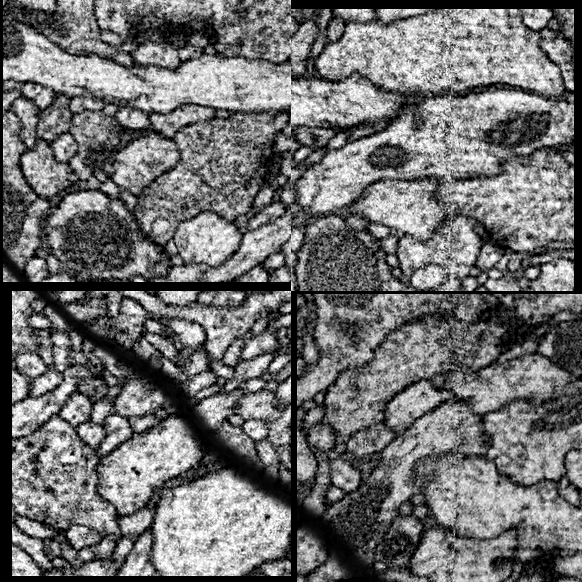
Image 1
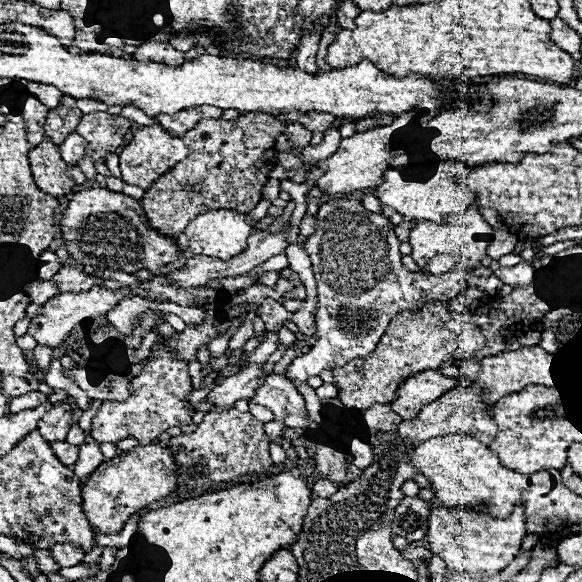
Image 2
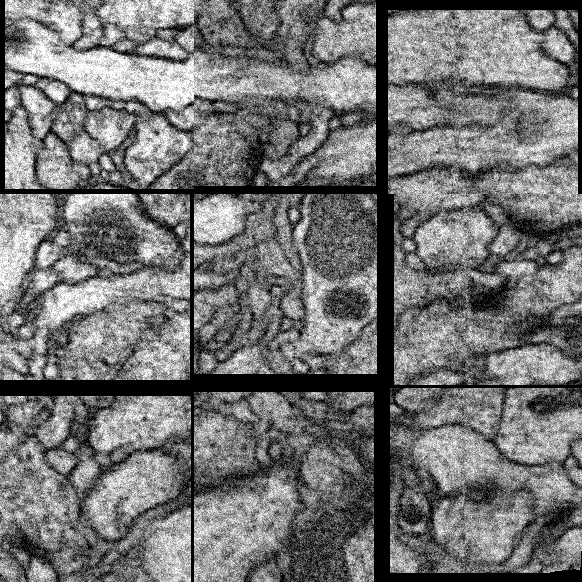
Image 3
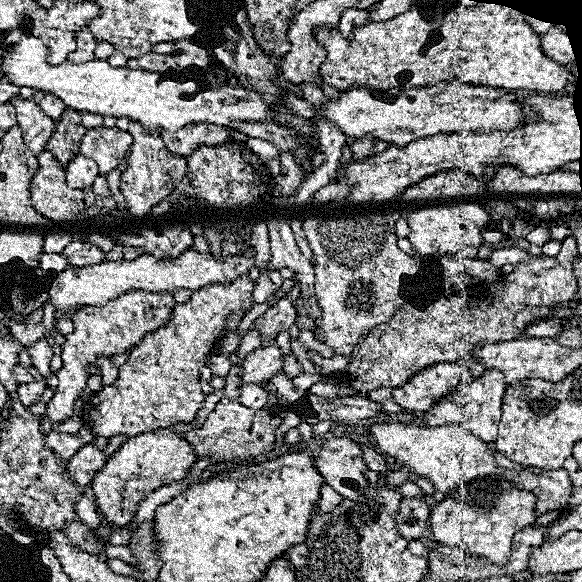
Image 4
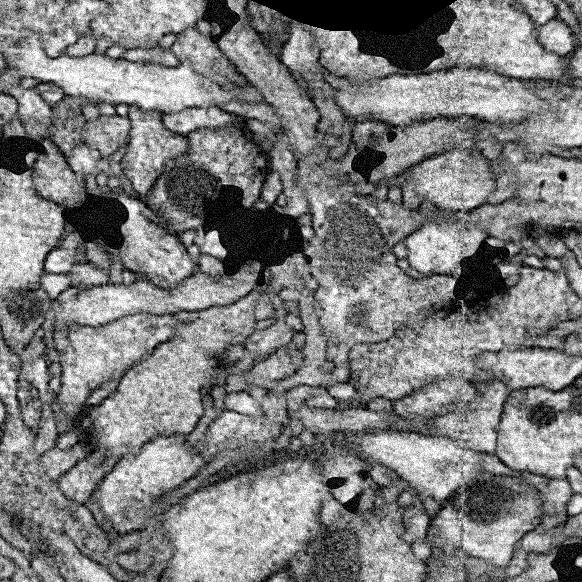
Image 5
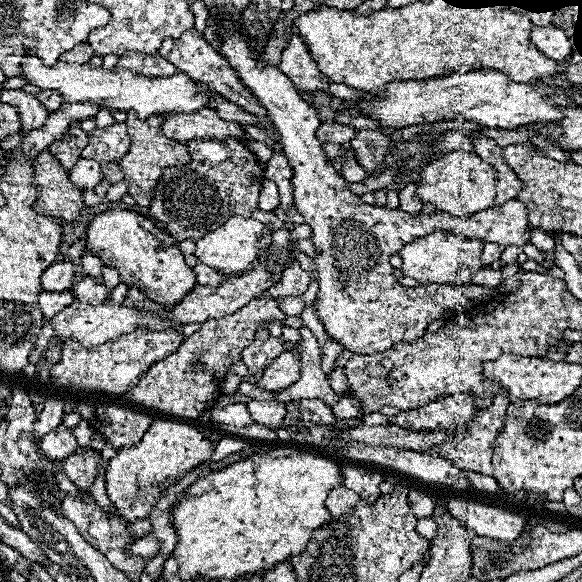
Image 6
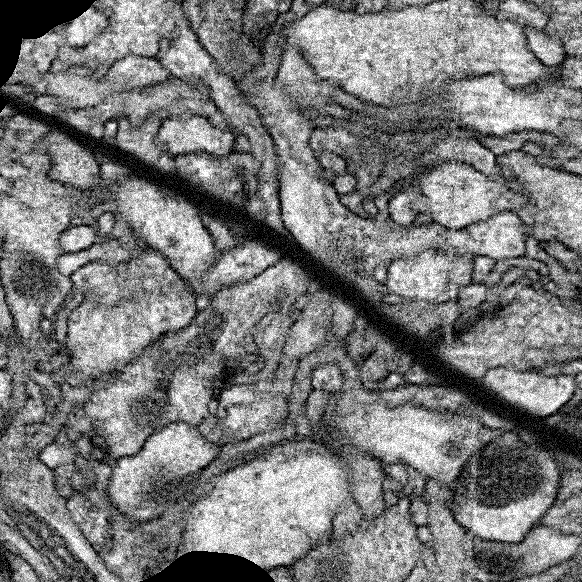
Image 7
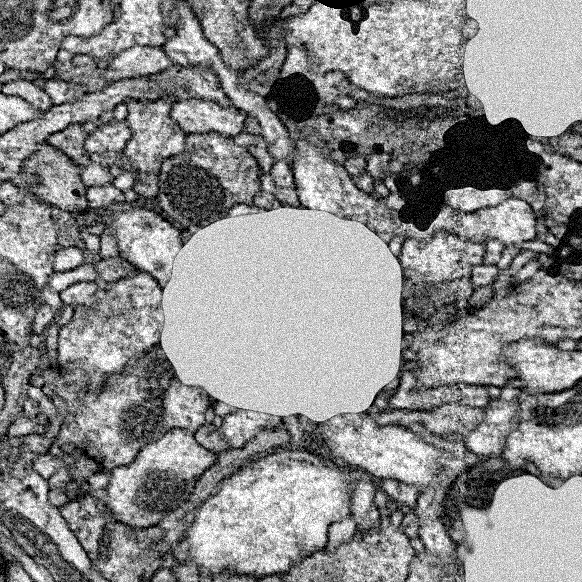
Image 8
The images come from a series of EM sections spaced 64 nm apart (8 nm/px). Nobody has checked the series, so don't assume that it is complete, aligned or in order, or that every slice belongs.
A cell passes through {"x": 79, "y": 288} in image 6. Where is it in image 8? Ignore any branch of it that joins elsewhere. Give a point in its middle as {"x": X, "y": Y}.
{"x": 114, "y": 269}

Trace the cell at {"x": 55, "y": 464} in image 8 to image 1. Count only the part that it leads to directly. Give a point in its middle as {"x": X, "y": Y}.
{"x": 92, "y": 434}

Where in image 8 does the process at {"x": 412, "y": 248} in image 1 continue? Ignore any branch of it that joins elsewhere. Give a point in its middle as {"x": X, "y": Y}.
{"x": 445, "y": 257}

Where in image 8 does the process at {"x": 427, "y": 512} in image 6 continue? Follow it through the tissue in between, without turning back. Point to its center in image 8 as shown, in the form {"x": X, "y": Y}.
{"x": 409, "y": 526}

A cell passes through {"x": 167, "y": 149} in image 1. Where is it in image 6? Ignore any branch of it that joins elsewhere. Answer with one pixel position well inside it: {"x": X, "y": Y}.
{"x": 151, "y": 152}

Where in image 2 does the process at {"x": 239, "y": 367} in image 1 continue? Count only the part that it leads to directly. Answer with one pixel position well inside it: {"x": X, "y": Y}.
{"x": 262, "y": 354}

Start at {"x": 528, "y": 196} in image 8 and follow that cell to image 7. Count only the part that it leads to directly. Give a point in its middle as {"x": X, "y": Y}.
{"x": 513, "y": 202}

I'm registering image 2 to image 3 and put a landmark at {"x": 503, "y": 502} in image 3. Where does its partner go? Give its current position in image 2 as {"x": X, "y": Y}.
{"x": 502, "y": 511}

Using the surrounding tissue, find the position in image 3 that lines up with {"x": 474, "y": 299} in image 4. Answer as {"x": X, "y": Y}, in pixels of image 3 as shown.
{"x": 479, "y": 309}

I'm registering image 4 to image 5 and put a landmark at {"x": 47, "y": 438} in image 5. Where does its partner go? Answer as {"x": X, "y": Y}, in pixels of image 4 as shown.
{"x": 47, "y": 425}

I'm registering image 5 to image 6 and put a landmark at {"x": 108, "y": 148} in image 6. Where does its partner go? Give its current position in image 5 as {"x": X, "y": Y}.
{"x": 110, "y": 139}

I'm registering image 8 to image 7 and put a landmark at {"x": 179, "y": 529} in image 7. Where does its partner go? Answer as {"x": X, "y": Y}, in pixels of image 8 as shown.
{"x": 174, "y": 537}

